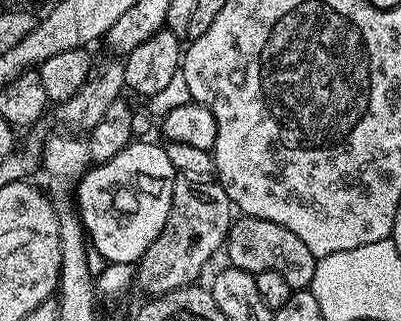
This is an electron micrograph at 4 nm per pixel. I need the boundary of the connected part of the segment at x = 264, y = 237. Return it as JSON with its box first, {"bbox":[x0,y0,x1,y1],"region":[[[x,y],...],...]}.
{"bbox":[226,215,318,290],"region":[[[246,215],[233,219],[226,241],[227,252],[227,263],[231,267],[253,274],[274,271],[282,274],[294,290],[304,290],[311,285],[318,259],[314,254],[310,254],[310,249],[298,239],[298,234],[290,234],[286,226],[278,226],[278,222],[266,222],[266,218]]]}

